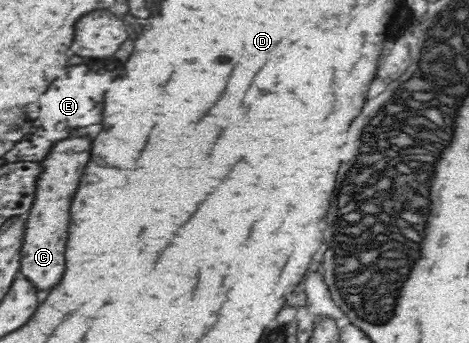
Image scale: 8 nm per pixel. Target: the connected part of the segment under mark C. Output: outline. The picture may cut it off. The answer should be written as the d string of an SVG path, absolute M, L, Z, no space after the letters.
M72 137L56 143L52 147L52 155L48 155L42 164L42 173L38 175L38 187L36 187L36 199L30 209L30 217L26 221L26 235L22 245L22 275L38 289L38 291L50 291L56 287L64 275L64 249L66 249L66 235L70 225L70 205L74 199L74 193L78 189L80 177L84 173L86 163L90 161L90 155L74 155L80 151L90 151L90 139L88 137Z

